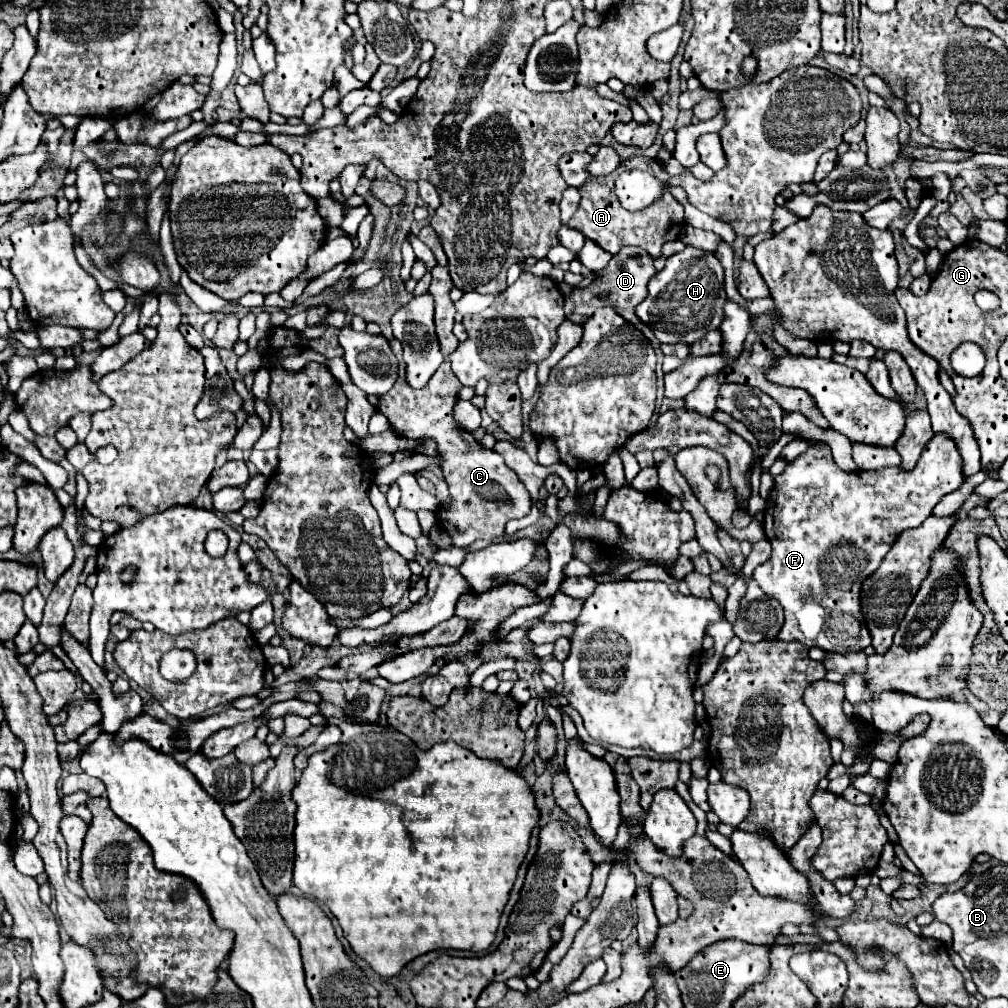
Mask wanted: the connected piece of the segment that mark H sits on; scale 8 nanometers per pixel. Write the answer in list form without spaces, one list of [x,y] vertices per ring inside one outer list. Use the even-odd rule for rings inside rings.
[[[686,245],[684,251],[670,255],[666,267],[648,283],[648,297],[636,307],[636,315],[654,331],[660,343],[694,343],[710,329],[718,329],[718,319],[724,319],[724,269],[714,253]],[[676,317],[694,319],[676,319]]]

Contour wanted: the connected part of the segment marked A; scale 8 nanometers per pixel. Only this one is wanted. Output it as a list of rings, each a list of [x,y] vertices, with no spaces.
[[[632,157],[624,163],[620,163],[614,173],[600,177],[600,179],[592,179],[590,183],[580,187],[580,195],[582,195],[580,207],[574,213],[574,217],[568,221],[568,225],[580,229],[586,237],[590,237],[594,243],[598,243],[602,249],[606,249],[612,255],[618,253],[624,245],[638,245],[638,247],[646,249],[648,255],[658,257],[662,253],[662,243],[676,239],[680,235],[680,229],[684,227],[684,209],[672,195],[662,195],[656,203],[652,203],[650,207],[646,207],[642,211],[626,211],[620,205],[618,197],[614,195],[614,175],[620,175],[620,173],[632,171],[632,169],[648,171],[662,183],[668,183],[668,179],[670,179],[670,175],[666,171],[662,171],[662,167],[656,159]]]

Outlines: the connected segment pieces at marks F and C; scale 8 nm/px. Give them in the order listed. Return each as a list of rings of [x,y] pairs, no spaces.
[[[936,433],[928,441],[920,461],[908,473],[898,471],[898,467],[846,473],[834,463],[828,447],[814,447],[790,461],[786,469],[774,477],[774,489],[764,509],[764,531],[772,543],[772,557],[752,575],[758,587],[784,607],[784,625],[780,633],[768,641],[800,641],[806,647],[820,647],[836,653],[862,651],[868,647],[870,635],[858,607],[862,579],[878,569],[882,557],[890,551],[902,529],[922,525],[934,505],[946,493],[956,491],[962,481],[962,457],[958,455],[956,443],[946,433]]]
[[[434,267],[432,269],[432,285],[430,293],[436,303],[434,323],[436,323],[436,335],[440,343],[440,353],[444,355],[444,363],[438,371],[432,375],[432,379],[422,389],[412,389],[406,383],[405,363],[403,360],[403,347],[396,338],[390,339],[390,347],[399,362],[400,379],[394,383],[394,387],[380,397],[378,411],[382,411],[392,429],[408,439],[426,437],[436,441],[438,457],[442,461],[442,473],[444,481],[450,487],[452,495],[452,509],[438,513],[438,525],[452,535],[452,541],[456,547],[466,547],[476,539],[496,539],[504,533],[504,527],[510,519],[520,519],[532,511],[532,497],[518,481],[514,471],[510,471],[504,463],[504,459],[490,449],[484,449],[470,431],[460,427],[454,421],[454,405],[458,401],[458,391],[462,383],[452,373],[451,363],[448,356],[456,347],[458,339],[452,335],[454,325],[454,303],[450,301],[448,293],[452,289],[452,279],[448,275],[448,267]]]

